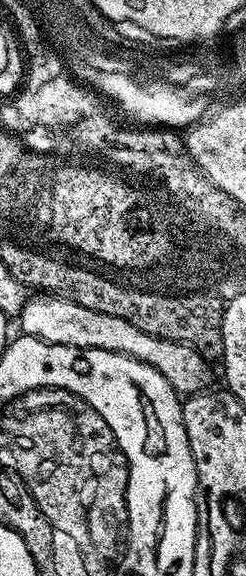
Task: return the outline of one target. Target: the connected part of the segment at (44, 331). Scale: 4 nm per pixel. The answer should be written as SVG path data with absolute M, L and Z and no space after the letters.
M34 295L27 300L16 322L23 334L35 337L44 343L76 347L77 349L99 349L123 353L140 363L146 363L164 377L179 395L193 395L203 392L210 381L211 362L201 357L191 345L176 343L168 339L160 339L148 335L148 331L140 331L128 319L120 319L116 315L104 315L100 311L80 307L80 303L70 301L57 295Z

